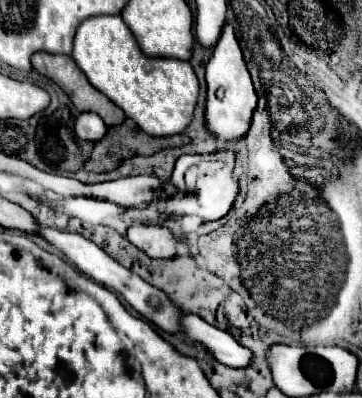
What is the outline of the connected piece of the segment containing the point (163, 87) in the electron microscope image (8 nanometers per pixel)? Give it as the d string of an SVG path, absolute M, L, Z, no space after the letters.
M120 16L84 20L74 36L72 58L88 82L122 108L126 118L132 118L146 134L172 136L184 132L190 124L200 88L192 66L182 60L144 56Z

